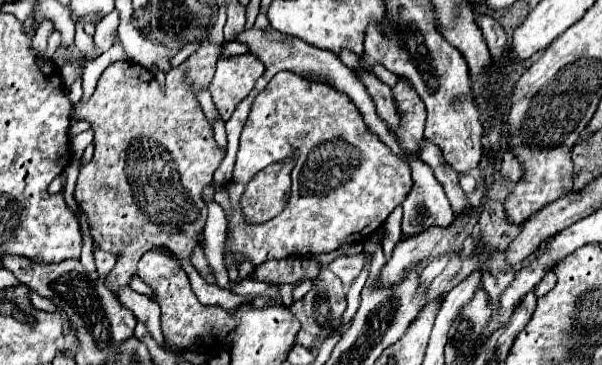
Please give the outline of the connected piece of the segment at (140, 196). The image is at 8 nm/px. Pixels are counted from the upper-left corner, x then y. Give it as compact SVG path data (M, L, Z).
M207 43L199 47L179 67L168 72L167 85L163 93L151 71L133 63L117 61L105 69L91 99L85 103L81 101L75 103L71 109L72 122L89 121L93 125L91 129L95 131L95 155L81 169L73 191L73 199L77 201L79 209L85 213L89 221L93 249L119 253L117 265L107 277L107 287L113 289L115 293L119 291L119 287L129 285L131 275L137 271L139 259L157 243L171 243L171 253L177 259L189 259L191 245L195 245L195 237L199 237L199 229L205 227L207 205L201 199L201 189L207 183L211 183L215 169L223 161L223 149L213 139L213 129L201 111L195 87L209 87L209 83L213 81L209 87L213 103L217 105L219 115L223 119L229 119L237 103L249 95L255 81L263 75L263 69L265 69L255 55L235 55L235 57L219 59L221 51L223 51L223 45L215 45L215 43Z

